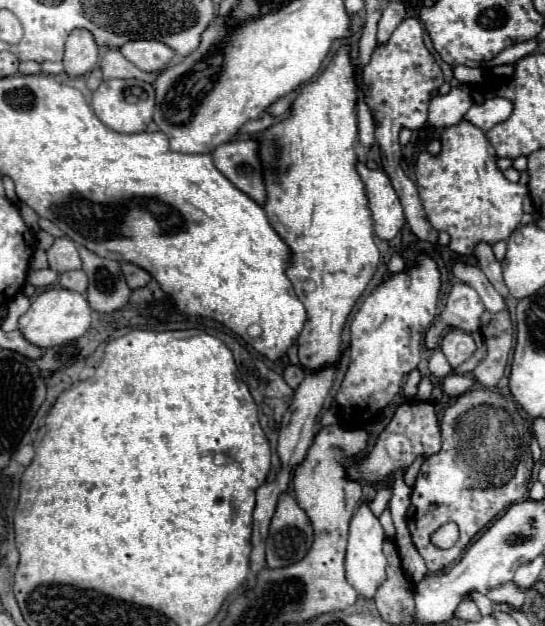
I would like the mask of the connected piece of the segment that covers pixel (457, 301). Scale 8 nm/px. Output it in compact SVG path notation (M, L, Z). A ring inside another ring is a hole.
M462 282L454 284L447 295L447 305L441 317L429 327L425 334L425 349L435 349L437 341L447 327L459 327L463 331L479 331L481 315L485 307L475 290Z

